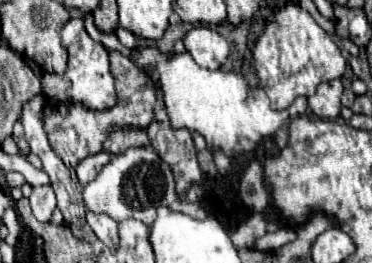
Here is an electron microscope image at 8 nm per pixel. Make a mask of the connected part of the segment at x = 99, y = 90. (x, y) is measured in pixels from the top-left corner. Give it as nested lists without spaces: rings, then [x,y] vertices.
[[[70,18],[62,26],[60,36],[62,36],[62,46],[68,50],[70,58],[68,58],[66,72],[60,76],[62,78],[62,88],[60,88],[62,92],[52,92],[60,98],[50,100],[50,96],[48,96],[48,102],[52,102],[52,104],[84,104],[90,110],[112,108],[116,104],[116,90],[114,90],[114,78],[110,74],[108,50],[100,42],[94,42],[88,36],[82,18]]]

